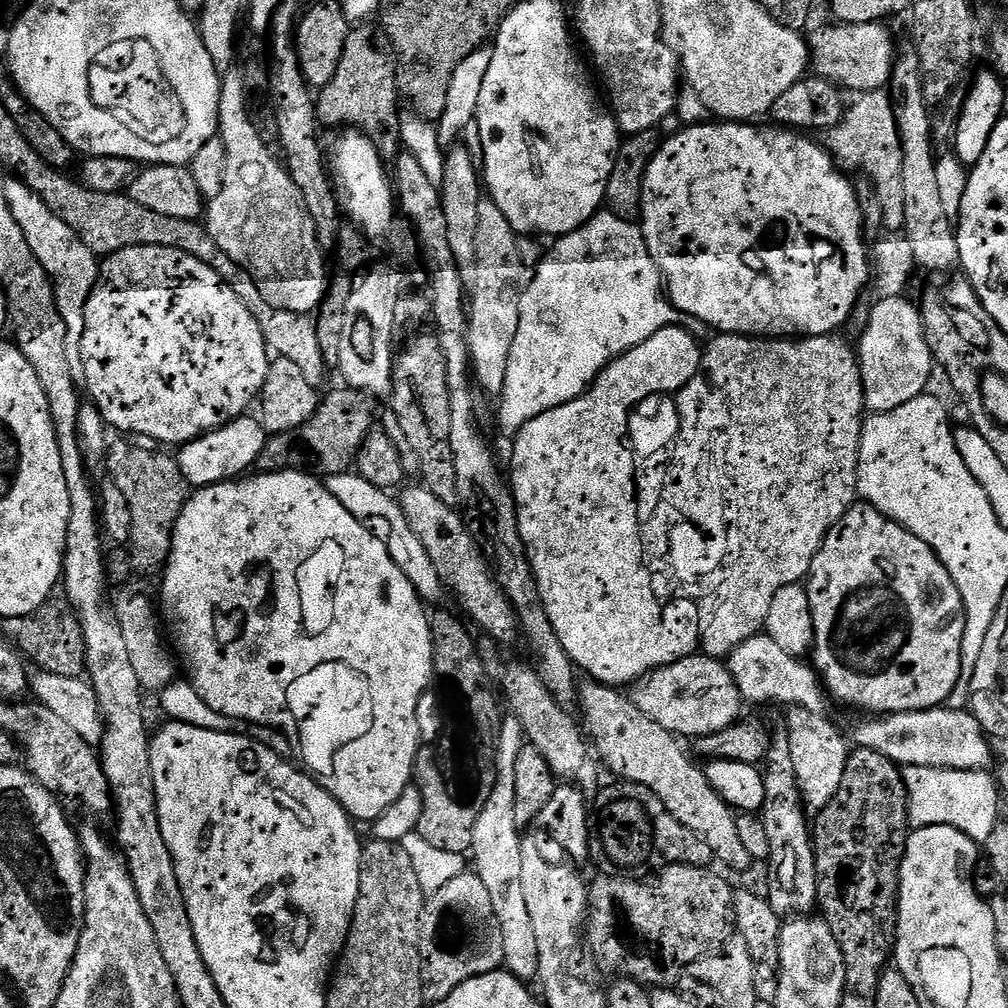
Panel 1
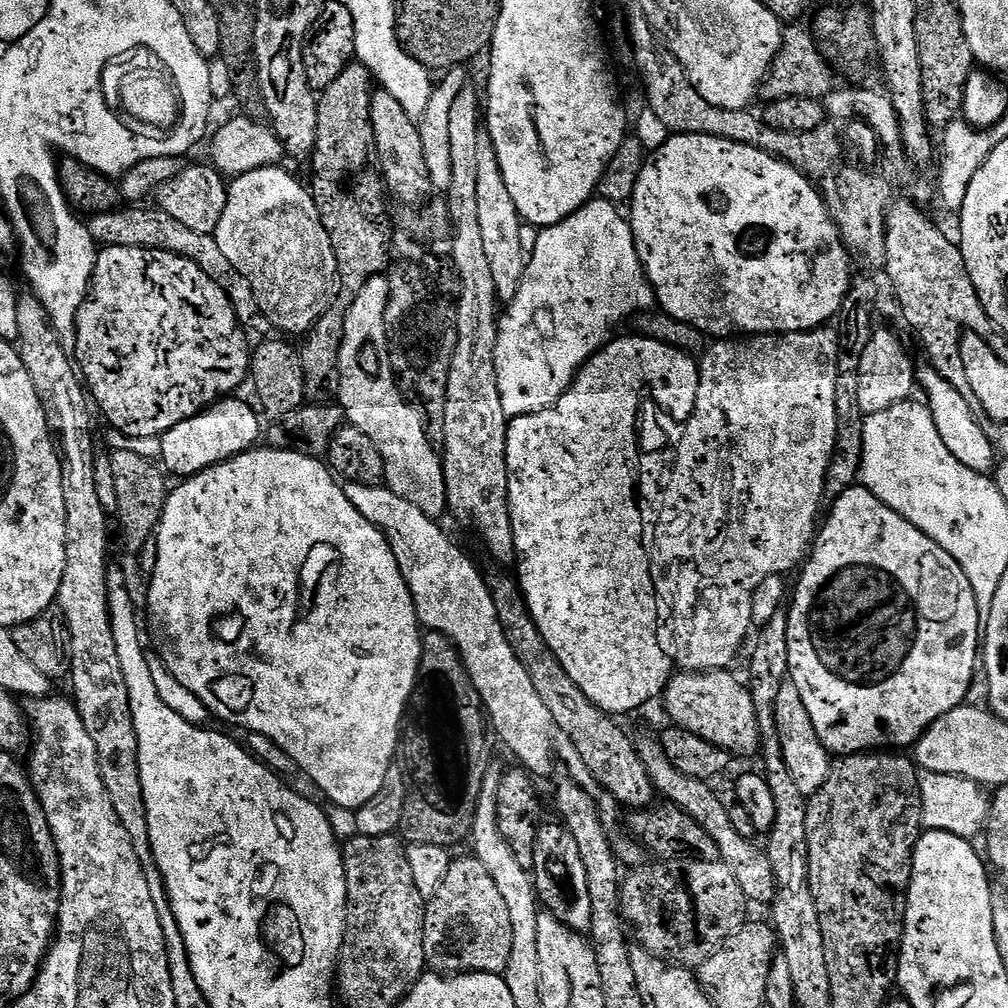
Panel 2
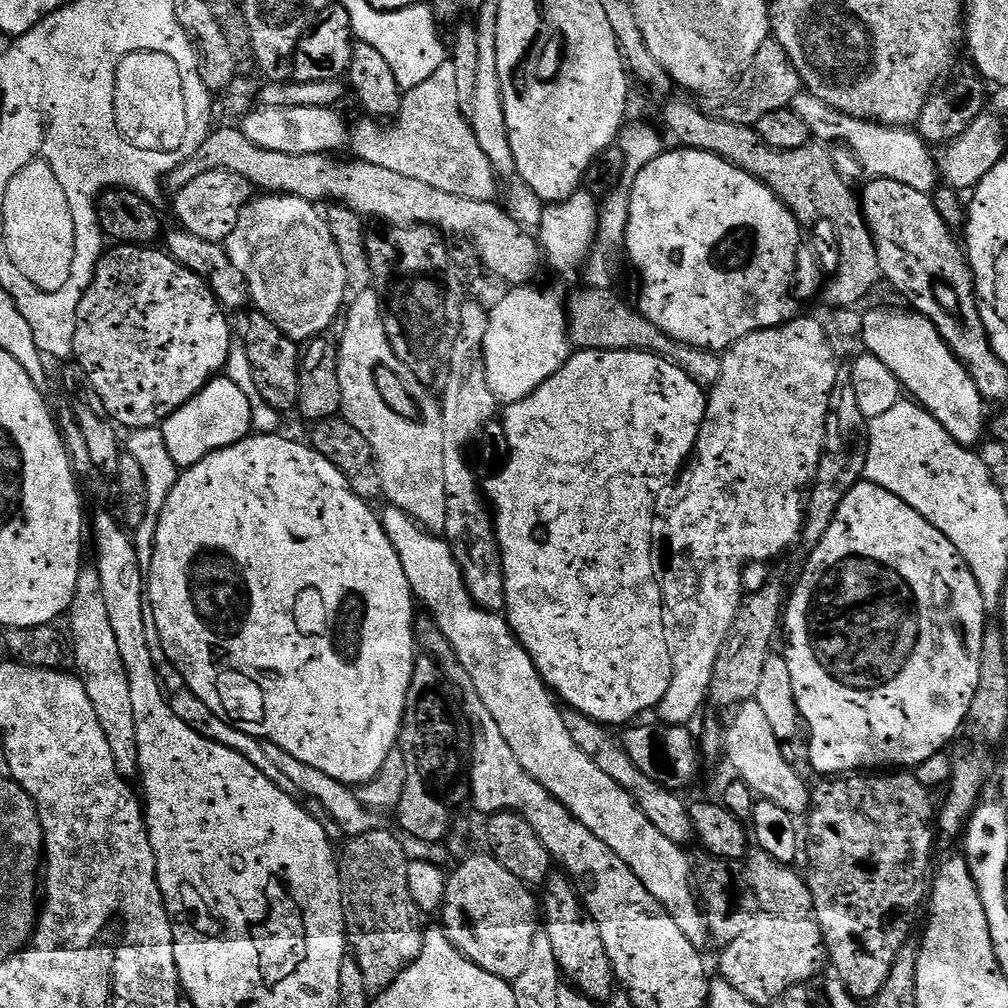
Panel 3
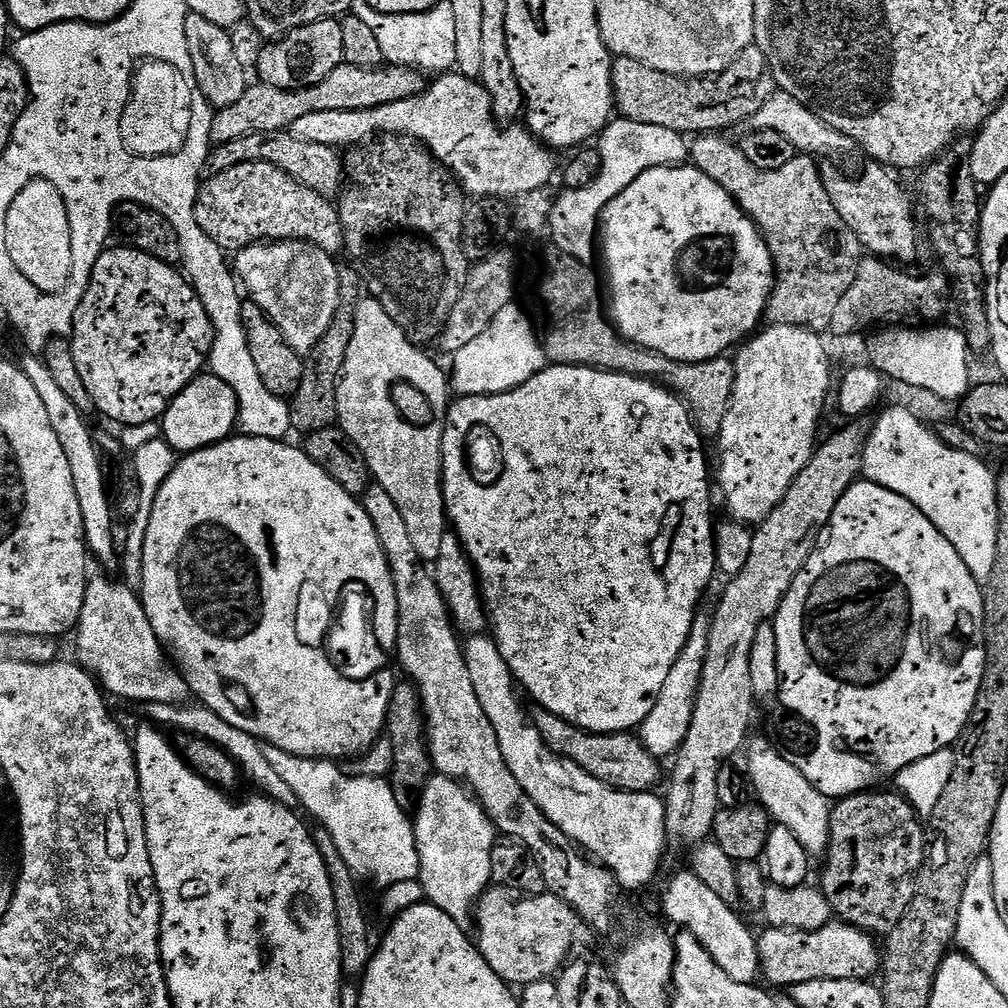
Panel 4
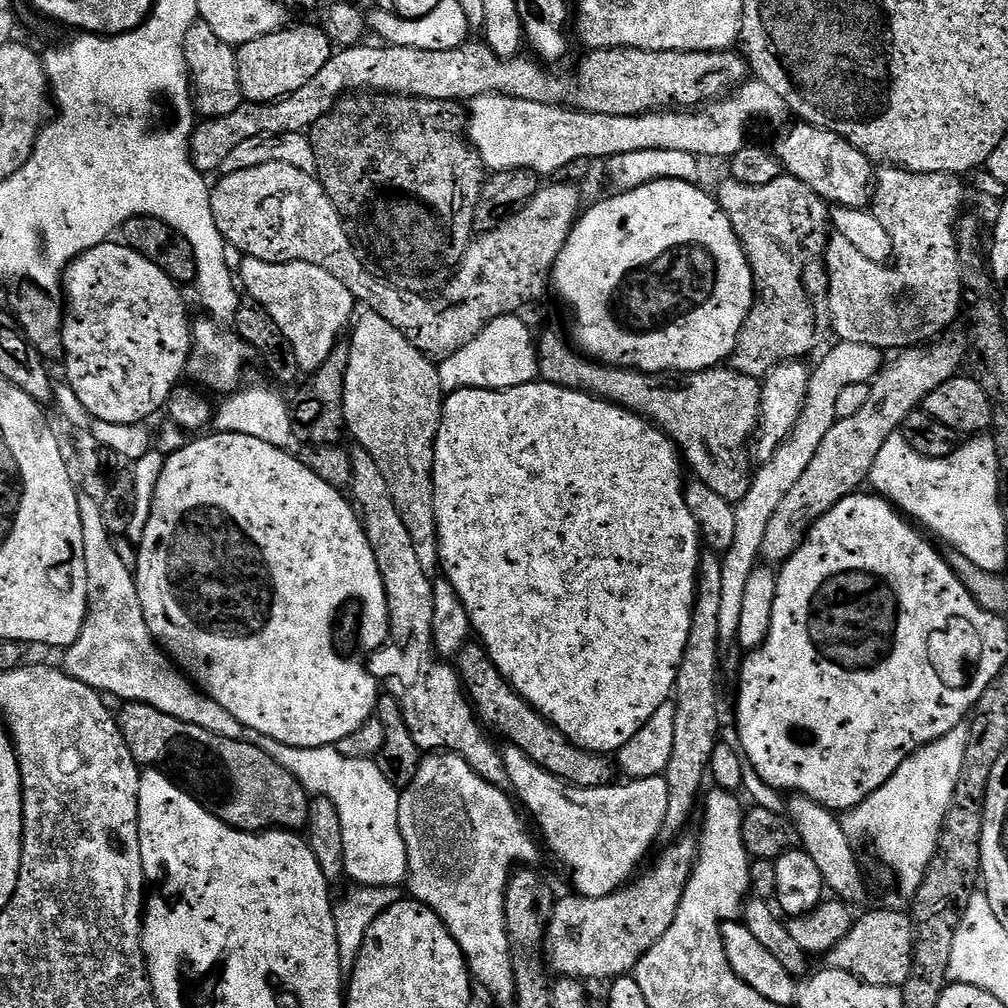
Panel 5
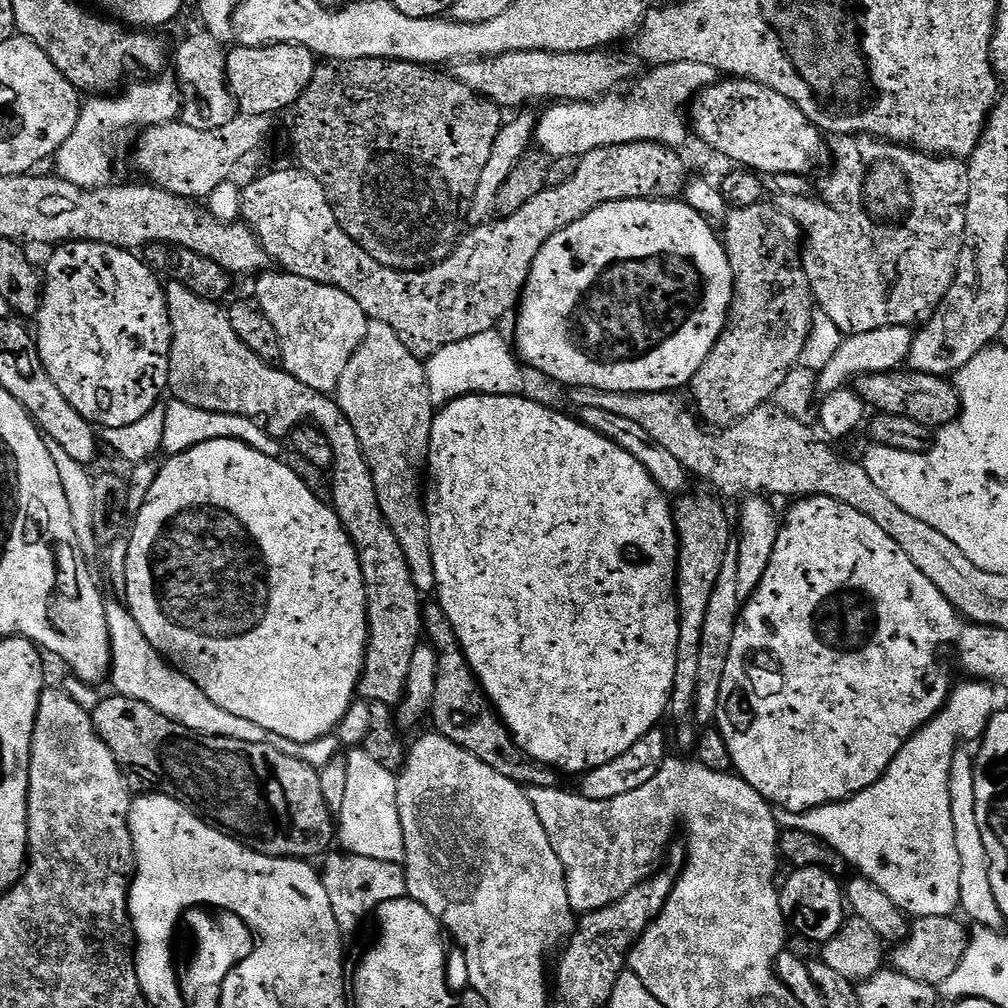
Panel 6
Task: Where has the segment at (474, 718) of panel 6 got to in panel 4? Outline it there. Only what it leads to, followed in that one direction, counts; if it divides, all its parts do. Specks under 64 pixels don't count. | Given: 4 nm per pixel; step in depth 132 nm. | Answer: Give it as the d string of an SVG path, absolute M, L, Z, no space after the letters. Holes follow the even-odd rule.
M539 706L533 707L530 715L554 754L574 762L574 766L586 770L586 774L598 778L598 782L623 792L651 792L657 787L655 784L660 780L661 761L650 754L646 746L642 746L639 735L632 732L587 732Z

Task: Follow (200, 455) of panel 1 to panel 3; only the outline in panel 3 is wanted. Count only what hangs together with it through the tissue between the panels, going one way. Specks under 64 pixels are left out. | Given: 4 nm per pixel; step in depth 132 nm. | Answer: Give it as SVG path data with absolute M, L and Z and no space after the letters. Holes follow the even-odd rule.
M227 376L213 377L208 384L167 417L160 426L166 448L179 469L190 468L218 449L247 437L252 427L252 407L246 394Z

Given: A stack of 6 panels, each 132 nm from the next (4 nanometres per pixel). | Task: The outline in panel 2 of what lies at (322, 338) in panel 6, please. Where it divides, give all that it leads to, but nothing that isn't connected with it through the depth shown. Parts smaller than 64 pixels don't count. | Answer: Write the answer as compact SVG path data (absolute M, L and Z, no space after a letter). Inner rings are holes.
M284 166L259 168L235 177L228 184L226 210L218 222L215 233L218 246L230 263L254 286L262 314L270 318L273 329L307 334L318 321L337 303L336 280L341 279L330 234L322 226L311 191L304 188L284 169Z

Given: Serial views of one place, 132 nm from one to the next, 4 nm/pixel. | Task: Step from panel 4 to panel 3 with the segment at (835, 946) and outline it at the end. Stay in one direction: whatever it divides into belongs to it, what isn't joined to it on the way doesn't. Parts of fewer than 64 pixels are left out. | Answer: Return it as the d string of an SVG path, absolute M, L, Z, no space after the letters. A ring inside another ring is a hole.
M761 911L752 916L750 922L746 922L746 930L742 930L742 934L734 938L734 942L723 945L721 952L724 953L720 956L719 975L726 982L730 982L730 986L734 986L734 990L738 990L742 998L750 998L750 1002L754 1002L757 1006L772 1004L775 1000L777 1003L786 990L799 984L807 985L808 980L814 979L823 970L824 964L826 968L829 963L828 949L824 946L824 936L820 933L815 919L774 918L774 914Z

